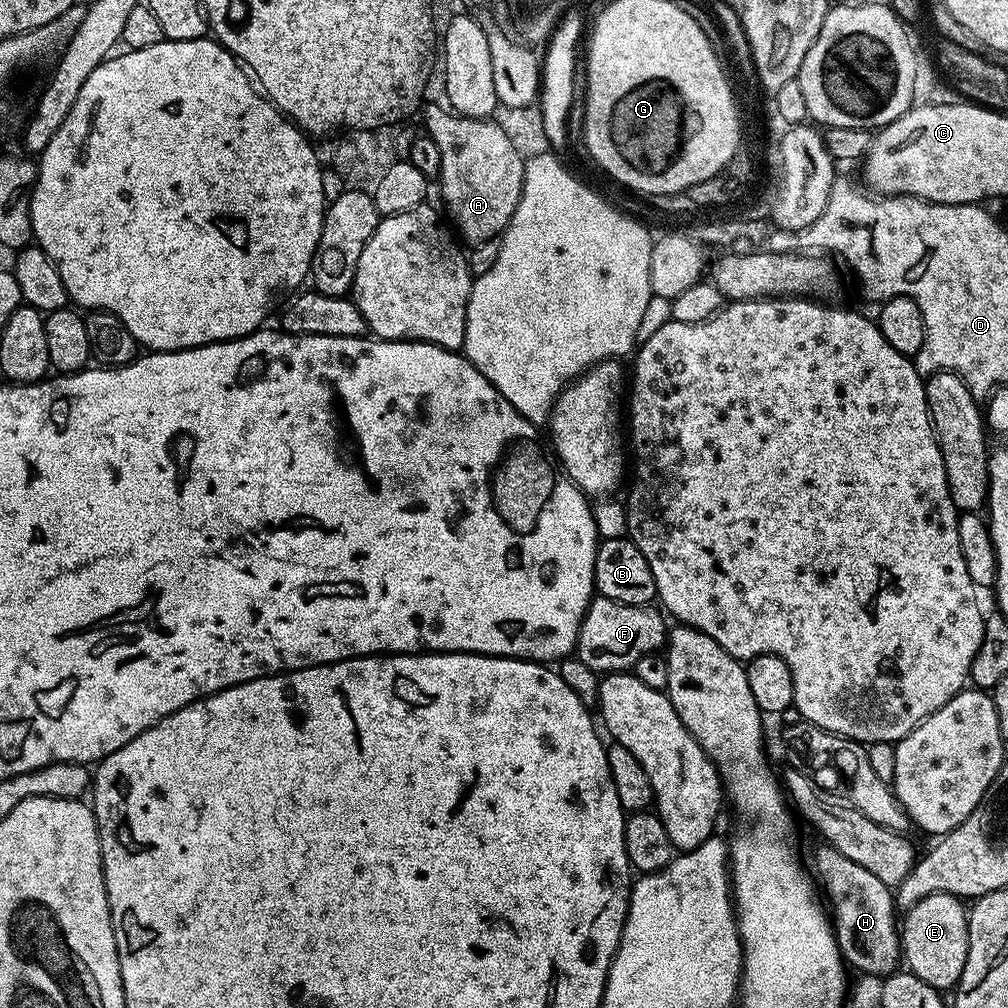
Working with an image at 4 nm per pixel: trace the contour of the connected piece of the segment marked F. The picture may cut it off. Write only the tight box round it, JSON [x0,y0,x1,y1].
[575,595,666,674]

